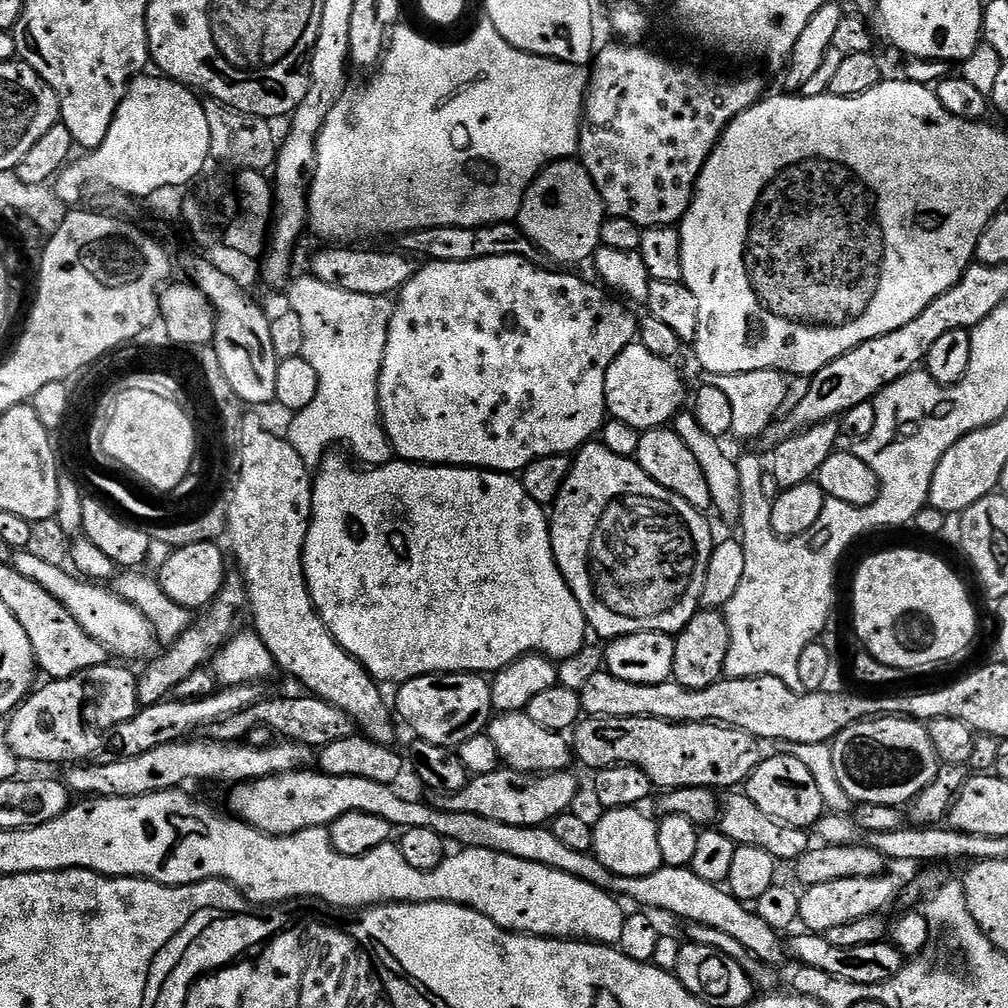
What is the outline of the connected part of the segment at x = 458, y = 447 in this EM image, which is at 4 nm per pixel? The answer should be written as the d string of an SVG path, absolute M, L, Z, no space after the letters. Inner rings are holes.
M507 256L506 258L478 258L474 262L438 262L437 260L425 263L417 267L416 273L406 282L406 286L401 288L398 293L398 299L395 301L392 310L392 321L386 340L386 354L382 358L382 370L380 371L380 385L378 386L378 398L380 399L380 420L384 423L384 432L388 436L388 441L392 444L393 453L401 460L410 460L413 464L430 464L433 466L459 466L461 468L482 468L489 472L502 472L505 474L519 474L523 472L530 462L538 458L547 456L562 456L565 454L575 453L584 447L593 439L592 436L601 431L606 423L606 405L604 403L604 391L606 390L606 370L610 370L610 362L622 354L622 350L628 344L633 343L638 336L638 316L635 316L627 303L619 299L611 300L609 293L603 287L595 288L592 284L587 284L584 280L579 280L576 276L567 276L567 271L556 270L560 272L547 272L544 268L539 268L539 263L531 260L523 260L517 256Z

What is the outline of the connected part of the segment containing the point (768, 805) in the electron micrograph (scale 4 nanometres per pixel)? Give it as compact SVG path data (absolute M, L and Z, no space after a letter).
M791 754L784 756L767 756L748 776L742 785L743 795L758 806L758 810L770 814L770 818L778 818L778 822L786 822L790 826L798 826L805 830L815 829L816 823L826 815L826 805L822 798L822 790L818 790L818 782L814 782L814 774L798 758Z

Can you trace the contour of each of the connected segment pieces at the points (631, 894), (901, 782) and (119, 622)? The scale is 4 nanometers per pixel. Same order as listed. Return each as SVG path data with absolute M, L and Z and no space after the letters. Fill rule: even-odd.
M309 770L249 780L235 785L231 792L232 808L236 811L233 813L252 828L271 836L292 836L302 830L327 828L329 824L342 818L342 814L351 812L378 814L378 818L386 818L386 822L390 822L393 829L434 830L443 836L445 841L457 840L457 845L465 848L485 848L510 854L514 858L522 858L526 862L538 862L542 866L562 870L562 874L582 878L590 882L590 886L601 888L617 898L626 896L642 905L639 907L651 911L662 910L684 919L684 922L720 930L738 940L756 959L773 968L780 967L785 958L788 958L785 945L783 948L780 942L779 933L767 926L753 909L744 905L727 889L703 881L694 874L691 867L670 867L664 864L654 873L644 877L619 876L602 866L602 862L592 852L569 850L559 838L554 838L551 827L523 828L520 825L507 825L505 822L480 817L478 814L439 812L422 804L419 799L407 800L406 797L399 796L396 790L390 784L370 782L370 778L327 776L325 772Z
M880 716L857 721L836 736L831 749L839 784L858 804L907 805L942 767L927 727L907 717Z
M26 550L17 551L10 563L18 570L18 574L22 574L22 578L33 580L38 586L42 586L42 590L58 598L58 602L62 602L62 606L66 606L68 613L76 619L78 626L82 626L82 630L86 630L86 634L90 634L90 638L97 640L111 655L113 652L128 660L153 655L152 647L157 647L158 641L152 624L142 614L142 610L126 602L111 587L100 582L85 582L76 574L68 576L67 567L49 566L42 562L42 558L34 558L34 554Z

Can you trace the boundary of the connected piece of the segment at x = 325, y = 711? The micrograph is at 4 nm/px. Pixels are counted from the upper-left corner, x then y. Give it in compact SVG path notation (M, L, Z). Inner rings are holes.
M311 694L300 695L304 696L276 696L273 700L262 698L254 706L211 725L211 739L221 742L240 742L250 734L250 730L266 726L285 741L306 744L319 750L330 746L330 742L339 742L341 738L357 735L356 723L350 718L350 714L346 714L346 710L338 710L338 706Z

